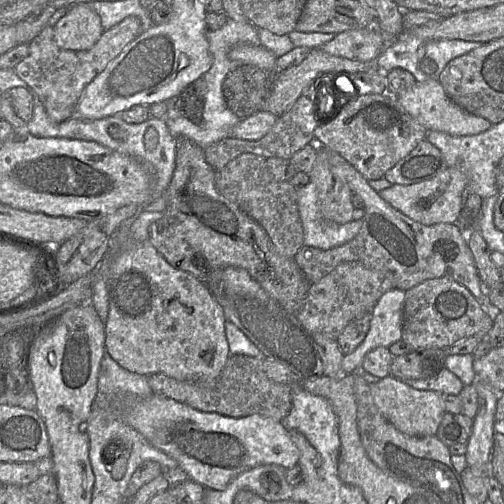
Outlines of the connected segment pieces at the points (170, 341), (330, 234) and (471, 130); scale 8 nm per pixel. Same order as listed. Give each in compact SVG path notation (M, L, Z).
M117 228L112 233L107 257L110 257L109 312L104 346L111 358L122 368L139 375L164 374L179 381L216 377L226 365L230 352L223 309L207 285L192 274L169 265L150 243L135 241L131 228Z
M309 182L297 188L298 212L303 227L303 246L328 250L352 240L362 226L361 220L337 224L322 217L316 185Z
M438 79L416 82L411 88L397 96L398 102L427 131L435 130L453 136L481 133L492 126L488 120L471 114L456 104L444 91Z

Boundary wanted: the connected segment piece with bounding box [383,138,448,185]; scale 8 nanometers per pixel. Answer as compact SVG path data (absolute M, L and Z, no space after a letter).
M424 138L405 158L386 171L383 178L391 184L412 185L436 177L447 167L440 150Z

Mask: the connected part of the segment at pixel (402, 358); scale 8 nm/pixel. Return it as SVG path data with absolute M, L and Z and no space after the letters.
M417 349L394 356L390 375L398 379L426 379L437 375L445 367L444 349Z

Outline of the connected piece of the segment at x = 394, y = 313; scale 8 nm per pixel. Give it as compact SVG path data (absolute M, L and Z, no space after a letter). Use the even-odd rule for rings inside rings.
M391 289L384 293L377 301L371 311L371 321L368 333L363 342L354 351L343 356L341 362L341 373L351 374L359 372L364 356L372 349L377 347L387 347L401 339L403 310L404 310L405 291L401 289Z

